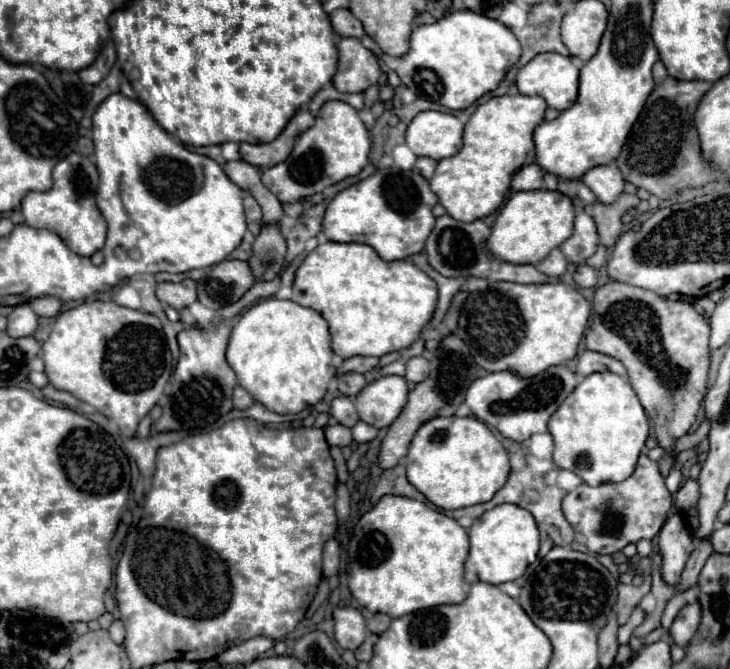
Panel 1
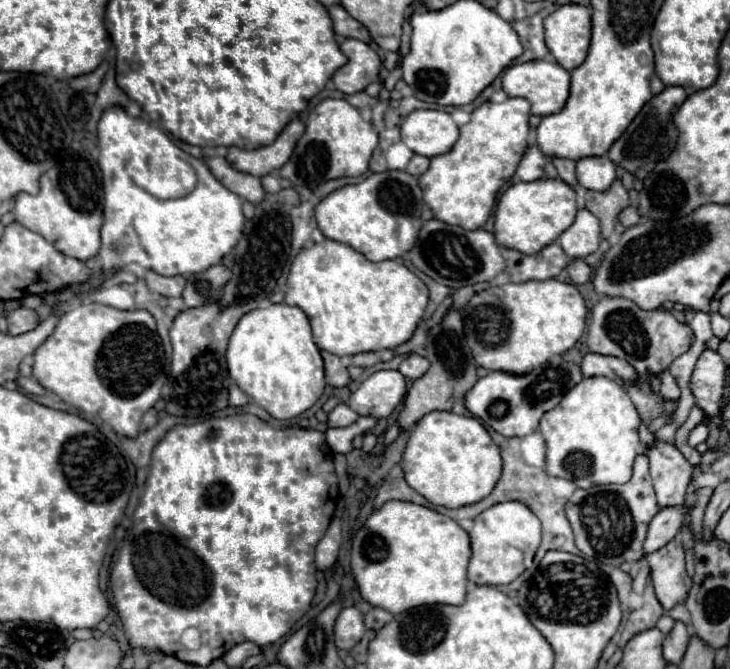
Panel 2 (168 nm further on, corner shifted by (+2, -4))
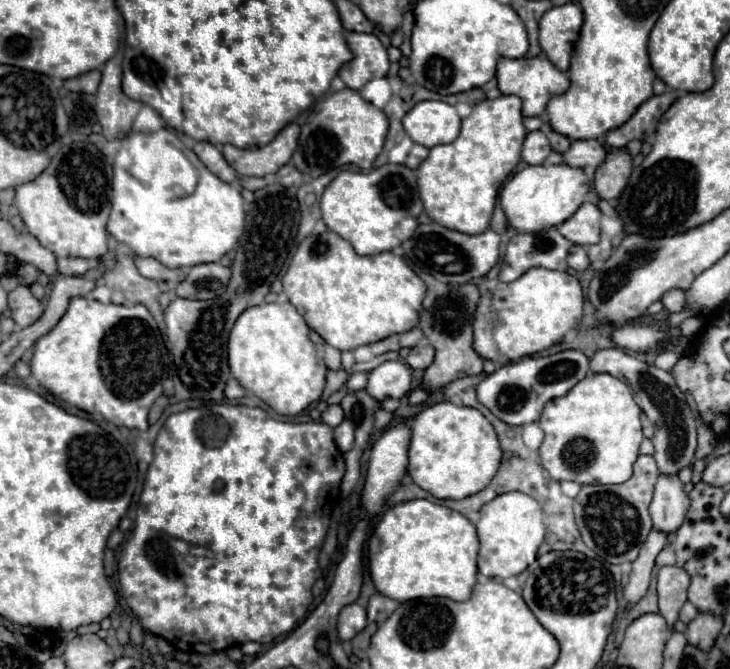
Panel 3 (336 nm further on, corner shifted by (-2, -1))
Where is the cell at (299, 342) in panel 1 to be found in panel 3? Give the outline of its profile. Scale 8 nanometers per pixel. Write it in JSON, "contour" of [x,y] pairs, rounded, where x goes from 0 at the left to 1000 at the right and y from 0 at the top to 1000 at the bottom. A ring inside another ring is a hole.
{"contour":[[[356,454],[334,463],[329,475],[323,478],[321,490],[315,493],[312,505],[312,544],[318,562],[348,592],[362,598],[373,613],[378,613],[386,622],[403,622],[422,610],[427,601],[433,601],[444,583],[444,565],[447,565],[447,544],[436,532],[427,508],[425,508],[425,490],[416,481],[416,475],[408,469],[408,463],[397,454]]]}

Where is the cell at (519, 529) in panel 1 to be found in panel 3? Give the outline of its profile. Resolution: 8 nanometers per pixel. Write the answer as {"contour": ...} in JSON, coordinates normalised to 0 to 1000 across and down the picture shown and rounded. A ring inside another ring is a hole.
{"contour":[[[693,735],[666,750],[658,759],[658,777],[652,783],[658,804],[655,852],[668,864],[696,864],[718,855],[737,828],[737,816],[745,810],[745,783],[740,753],[718,735]]]}

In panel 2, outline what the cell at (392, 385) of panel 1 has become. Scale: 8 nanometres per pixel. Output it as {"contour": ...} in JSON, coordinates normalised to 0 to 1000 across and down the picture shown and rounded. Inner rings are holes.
{"contour":[[[515,555],[479,590],[474,605],[490,620],[532,626],[556,590],[556,567],[548,555]]]}

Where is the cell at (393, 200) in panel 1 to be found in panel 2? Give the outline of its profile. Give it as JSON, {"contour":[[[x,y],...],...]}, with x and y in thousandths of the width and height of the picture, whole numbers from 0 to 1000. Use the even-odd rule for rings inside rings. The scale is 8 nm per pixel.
{"contour":[[[526,256],[526,259],[512,259],[501,271],[488,274],[488,277],[474,277],[460,286],[455,286],[449,294],[444,294],[433,306],[433,330],[438,345],[463,363],[474,363],[482,372],[493,375],[501,387],[507,390],[529,390],[529,387],[542,387],[551,384],[564,372],[570,363],[570,354],[578,342],[578,283],[573,277],[573,268],[564,265],[562,259],[553,256]]]}

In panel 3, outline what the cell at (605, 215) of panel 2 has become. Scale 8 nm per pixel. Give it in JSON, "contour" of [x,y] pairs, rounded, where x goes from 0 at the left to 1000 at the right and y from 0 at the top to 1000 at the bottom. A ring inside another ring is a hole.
{"contour":[[[833,224],[830,239],[819,248],[814,263],[816,287],[827,299],[841,299],[849,293],[849,284],[855,284],[860,266],[866,257],[866,233],[860,224],[838,227]]]}

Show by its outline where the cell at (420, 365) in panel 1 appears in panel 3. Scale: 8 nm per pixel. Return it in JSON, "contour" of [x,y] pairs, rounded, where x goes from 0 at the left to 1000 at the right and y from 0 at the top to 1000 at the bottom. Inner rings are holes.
{"contour":[[[589,514],[567,517],[567,520],[562,520],[562,529],[556,532],[559,547],[575,550],[575,553],[584,553],[592,544],[592,538],[595,538],[595,520]]]}

